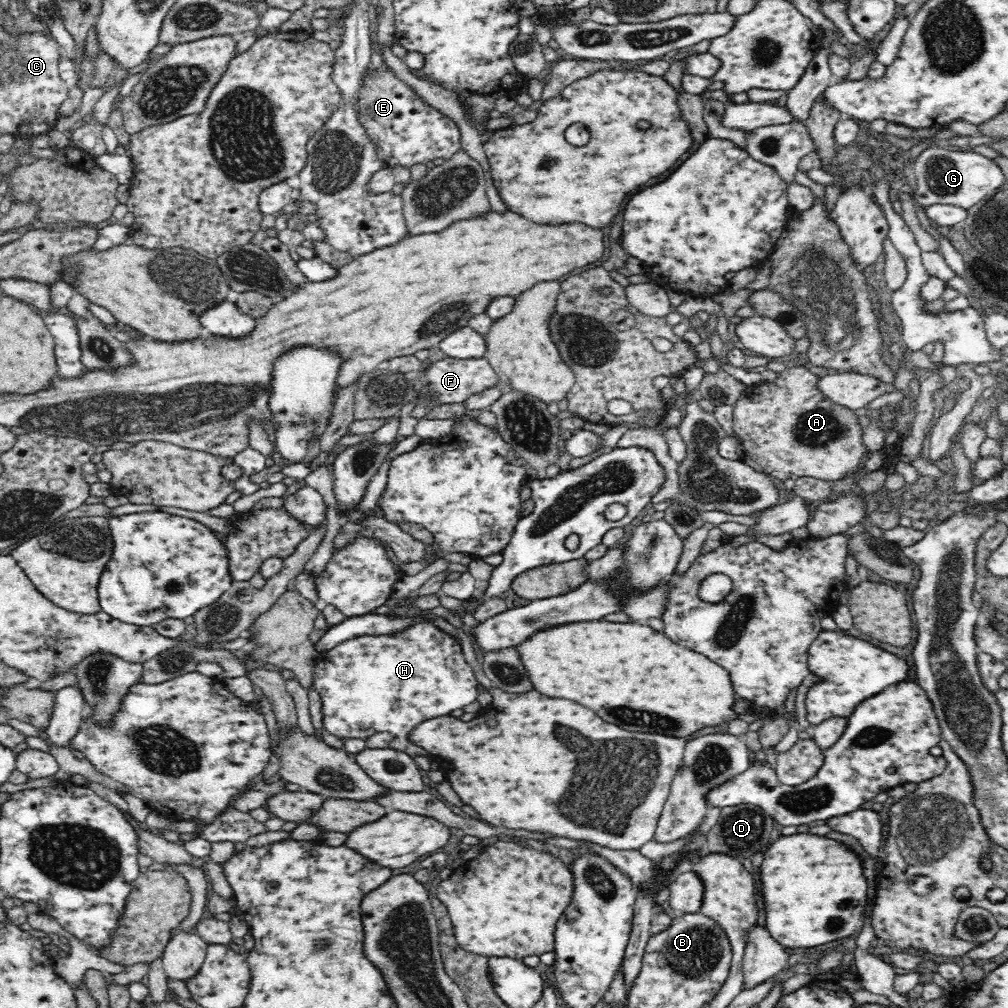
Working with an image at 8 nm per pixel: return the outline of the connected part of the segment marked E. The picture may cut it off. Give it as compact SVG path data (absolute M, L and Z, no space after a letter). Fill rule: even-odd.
M384 67L381 68L379 74L374 75L369 72L366 74L364 88L360 90L358 97L360 97L358 100L360 121L364 128L368 129L370 137L376 141L379 157L386 167L389 168L391 164L398 163L411 168L413 164L423 163L425 160L449 159L460 150L460 131L454 122L424 102L424 99L404 85L396 75L386 72Z

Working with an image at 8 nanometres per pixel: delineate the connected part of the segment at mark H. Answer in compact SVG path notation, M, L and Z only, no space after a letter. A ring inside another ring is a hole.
M420 622L412 628L408 628L402 634L396 636L360 636L360 638L352 638L342 642L332 648L319 654L314 668L314 685L316 692L322 697L323 713L324 713L324 729L328 733L337 737L360 737L366 740L370 735L377 732L388 731L394 737L406 737L408 733L414 730L414 726L418 726L424 720L432 718L448 716L456 709L464 709L467 704L476 704L478 698L478 685L473 668L465 659L461 644L447 633L435 627L430 622Z

